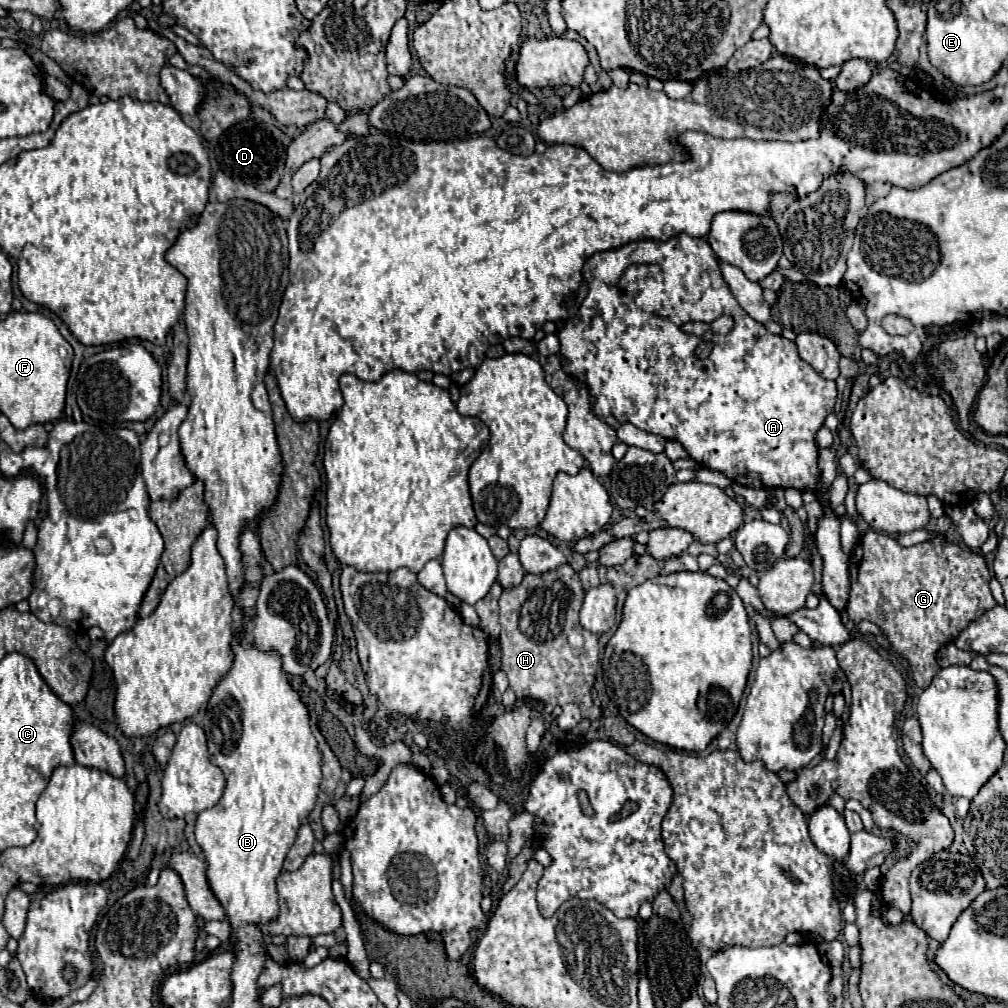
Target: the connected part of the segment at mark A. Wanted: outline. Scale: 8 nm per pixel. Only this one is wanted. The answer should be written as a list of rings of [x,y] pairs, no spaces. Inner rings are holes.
[[[676,234],[676,236],[672,236],[670,240],[666,240],[666,242],[646,242],[646,244],[658,244],[658,250],[652,250],[652,246],[650,246],[650,252],[648,252],[648,246],[640,246],[640,250],[638,250],[638,256],[656,256],[656,264],[628,264],[624,270],[622,270],[622,274],[618,274],[618,268],[616,268],[616,260],[618,260],[618,250],[616,252],[610,252],[610,254],[596,254],[596,256],[592,256],[592,258],[588,258],[588,262],[586,262],[586,266],[584,266],[584,270],[582,270],[582,276],[584,276],[584,282],[588,284],[588,294],[586,294],[586,298],[584,298],[584,302],[582,302],[582,306],[580,306],[580,310],[578,310],[578,314],[574,316],[574,318],[570,318],[564,326],[562,326],[562,330],[558,332],[558,340],[560,340],[560,360],[562,360],[562,368],[564,368],[564,372],[566,374],[570,374],[572,378],[576,378],[578,382],[582,382],[582,384],[586,384],[588,386],[588,390],[590,390],[590,398],[592,398],[592,414],[596,414],[598,418],[606,418],[606,416],[614,416],[618,422],[630,422],[630,424],[634,424],[636,428],[640,428],[640,430],[644,430],[644,432],[652,432],[652,434],[660,434],[660,436],[664,436],[666,440],[676,440],[676,442],[680,442],[684,448],[686,448],[686,452],[688,452],[688,456],[692,458],[692,460],[696,460],[700,466],[704,466],[704,468],[710,468],[710,470],[718,470],[718,472],[722,472],[722,474],[726,474],[732,482],[736,482],[736,484],[742,484],[742,486],[748,486],[748,488],[796,488],[796,490],[800,490],[800,492],[820,492],[820,468],[818,468],[818,446],[816,446],[816,442],[814,442],[814,436],[816,436],[816,432],[822,428],[822,424],[824,424],[824,418],[830,414],[830,412],[834,412],[834,404],[836,404],[836,382],[834,380],[826,380],[826,378],[822,378],[818,372],[814,372],[814,368],[810,366],[810,364],[806,364],[800,356],[798,356],[798,350],[796,350],[796,344],[794,342],[790,342],[790,340],[786,340],[786,338],[782,338],[782,336],[776,336],[776,334],[770,334],[766,328],[764,328],[764,324],[760,324],[760,322],[756,322],[756,320],[752,320],[746,312],[744,312],[744,308],[736,302],[736,298],[732,296],[732,292],[730,292],[730,288],[728,288],[728,284],[726,284],[726,280],[722,278],[722,272],[720,272],[720,262],[718,262],[718,256],[712,252],[712,248],[710,248],[710,244],[708,244],[708,240],[706,238],[692,238],[692,236],[688,236],[688,234]],[[662,308],[668,308],[668,314],[660,314],[660,310]],[[720,316],[732,316],[732,320],[734,320],[734,328],[728,332],[728,334],[724,334],[724,336],[716,336],[716,334],[712,334],[712,332],[706,332],[704,336],[694,336],[694,334],[688,334],[688,332],[684,332],[680,326],[684,326],[686,322],[704,322],[704,324],[710,324],[710,322],[714,322],[716,318],[720,318]],[[706,340],[712,340],[712,350],[710,350],[710,354],[706,356],[706,358],[700,358],[698,354],[696,354],[696,350],[698,350],[698,346],[702,344],[702,342],[706,342]]]

